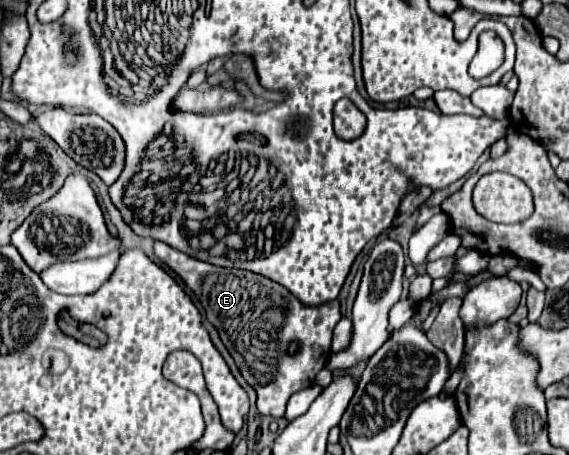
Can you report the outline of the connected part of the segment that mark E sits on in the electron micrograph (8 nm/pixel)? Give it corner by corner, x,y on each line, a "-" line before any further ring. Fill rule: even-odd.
162,242
154,244
154,252
192,288
202,302
206,318
216,326
240,374
256,390
258,412
282,418
288,398
314,384
316,374
326,366
332,330
342,318
338,300
304,306
284,286
260,274
236,268
218,268
190,258
188,254

